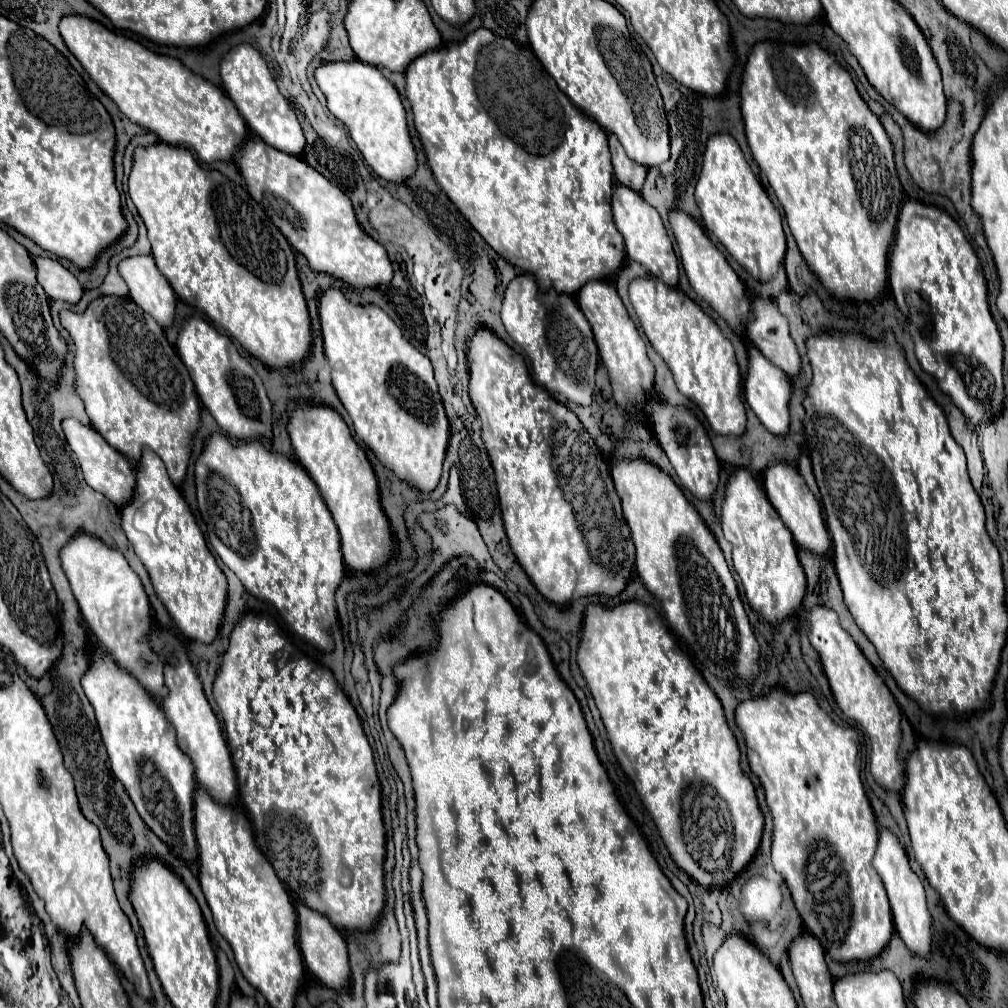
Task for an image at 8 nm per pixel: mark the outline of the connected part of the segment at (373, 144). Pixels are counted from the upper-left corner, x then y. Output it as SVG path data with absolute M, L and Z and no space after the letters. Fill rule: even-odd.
M361 60L327 62L315 70L315 80L327 98L329 112L345 124L349 136L377 176L401 184L415 174L417 158L407 128L405 108L397 88L375 66Z

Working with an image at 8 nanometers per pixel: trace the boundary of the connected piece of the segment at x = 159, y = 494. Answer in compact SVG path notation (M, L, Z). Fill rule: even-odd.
M143 450L143 458L137 468L135 492L135 498L121 510L121 526L135 554L145 564L157 596L165 604L169 616L183 632L183 636L205 644L213 642L213 638L219 632L221 618L225 614L227 580L223 570L217 566L213 554L209 552L203 532L197 526L187 502L175 488L175 484L169 480L163 460L157 454L153 454L153 450ZM149 502L157 502L159 506L163 506L163 510L157 518L155 532L141 532L133 526L133 516Z

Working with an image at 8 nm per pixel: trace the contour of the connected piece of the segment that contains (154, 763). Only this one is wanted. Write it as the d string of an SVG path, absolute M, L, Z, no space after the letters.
M91 652L91 666L81 684L95 708L99 732L111 760L111 768L129 792L143 822L169 846L169 850L191 864L197 860L197 842L193 832L193 792L195 776L191 758L177 746L175 730L163 710L137 686L125 670L115 666L103 652Z

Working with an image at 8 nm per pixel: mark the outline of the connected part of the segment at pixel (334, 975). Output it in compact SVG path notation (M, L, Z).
M305 904L297 906L297 922L299 922L299 948L303 954L303 960L307 968L329 988L333 990L343 990L351 978L351 968L349 968L349 954L347 954L347 944L339 930L319 912L311 910Z

